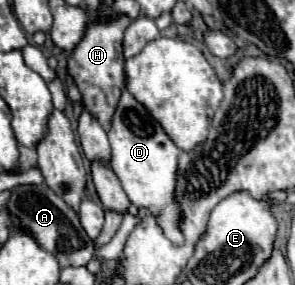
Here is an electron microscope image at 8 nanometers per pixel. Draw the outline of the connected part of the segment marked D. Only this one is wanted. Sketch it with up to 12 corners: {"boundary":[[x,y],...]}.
{"boundary":[[129,91],[111,169],[129,201],[183,245],[179,149]]}

